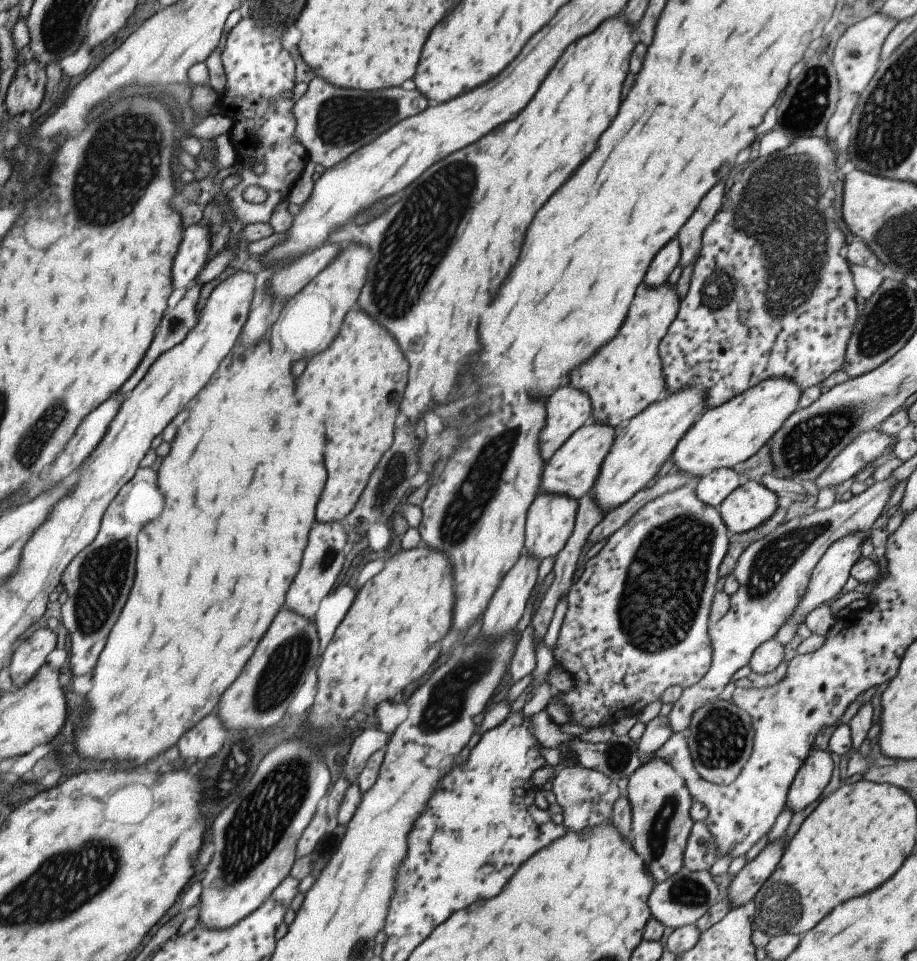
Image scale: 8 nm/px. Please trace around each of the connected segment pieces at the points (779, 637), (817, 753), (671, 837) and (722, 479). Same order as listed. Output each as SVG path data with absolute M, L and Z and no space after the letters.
M867 532L850 533L839 540L836 540L827 550L823 553L823 556L819 559L819 562L813 567L810 572L810 579L806 590L803 591L802 597L798 600L798 605L795 605L794 611L790 617L786 618L786 621L777 629L774 639L783 647L793 636L795 631L799 628L799 624L803 623L803 619L814 608L822 605L827 600L833 600L839 590L843 588L843 584L847 582L847 577L850 575L850 568L855 564L855 561L861 557L859 545L863 539L869 535Z
M816 747L807 753L786 796L785 805L794 812L817 800L833 772L829 753Z
M650 755L628 777L627 800L630 804L630 828L633 850L640 856L652 880L660 883L682 866L686 840L693 826L690 814L692 798L684 778L681 778L668 762Z
M721 467L709 472L692 485L696 497L703 503L717 508L718 504L740 485L734 469Z

